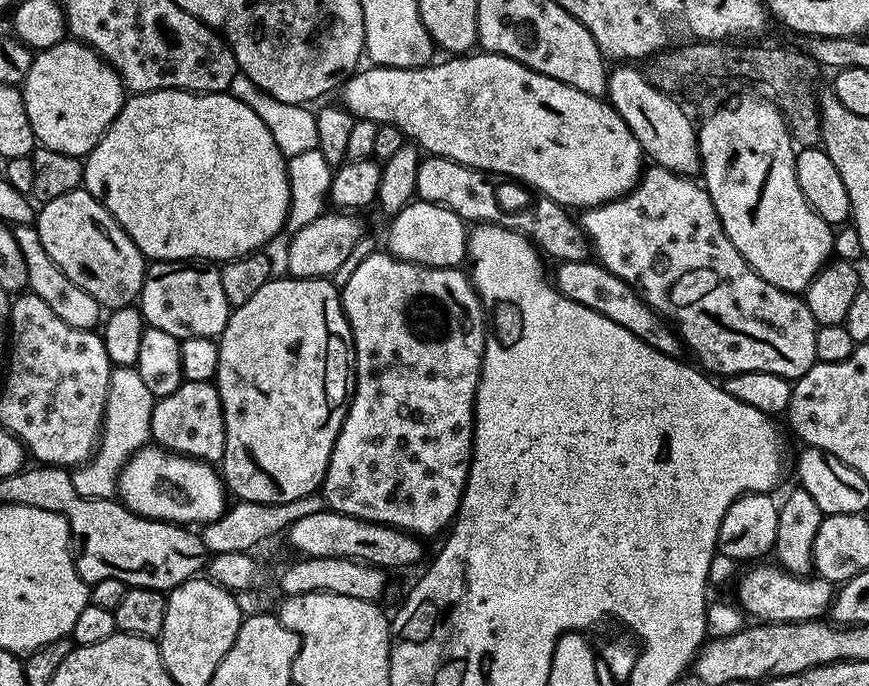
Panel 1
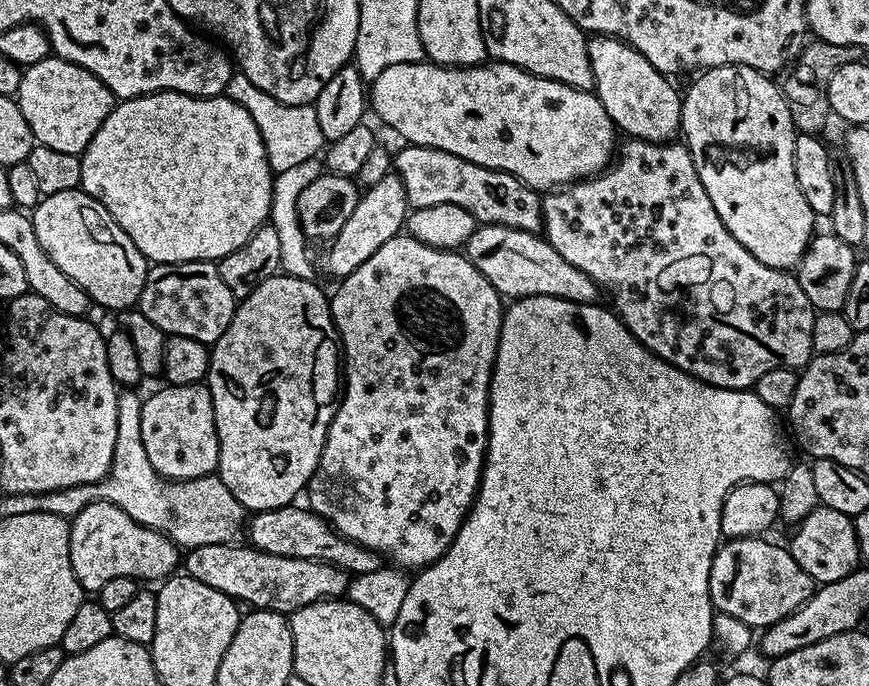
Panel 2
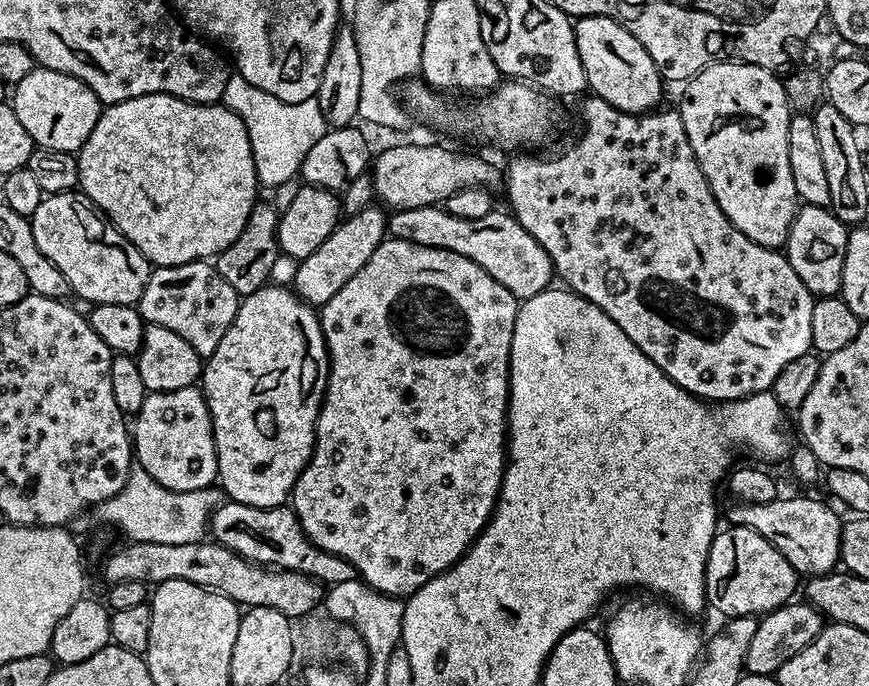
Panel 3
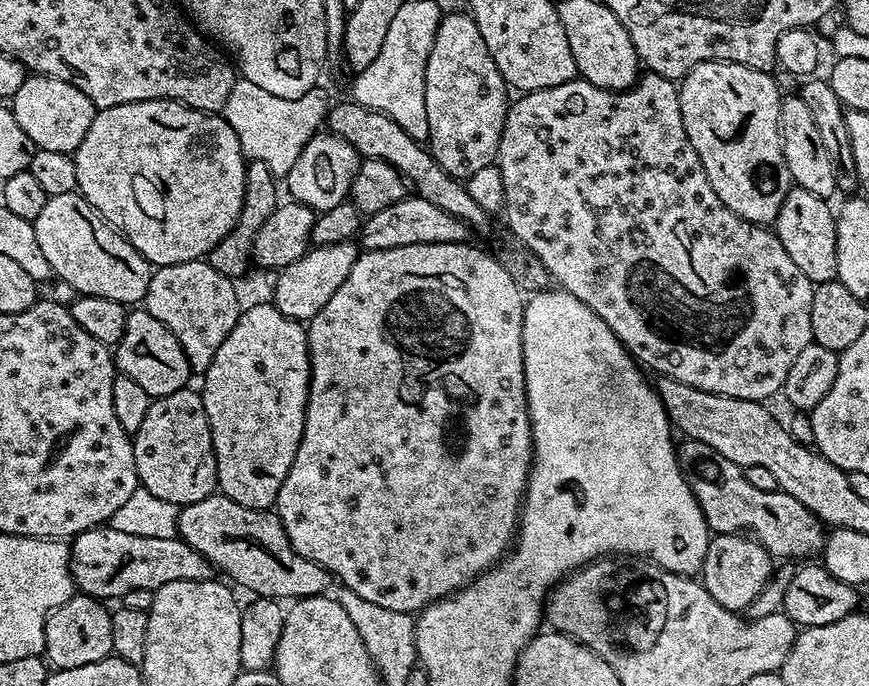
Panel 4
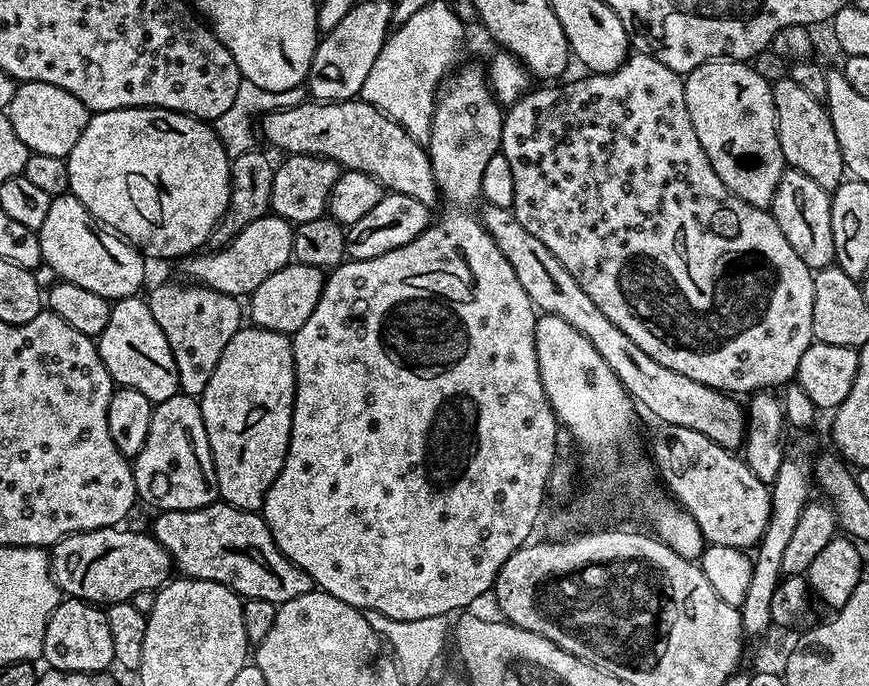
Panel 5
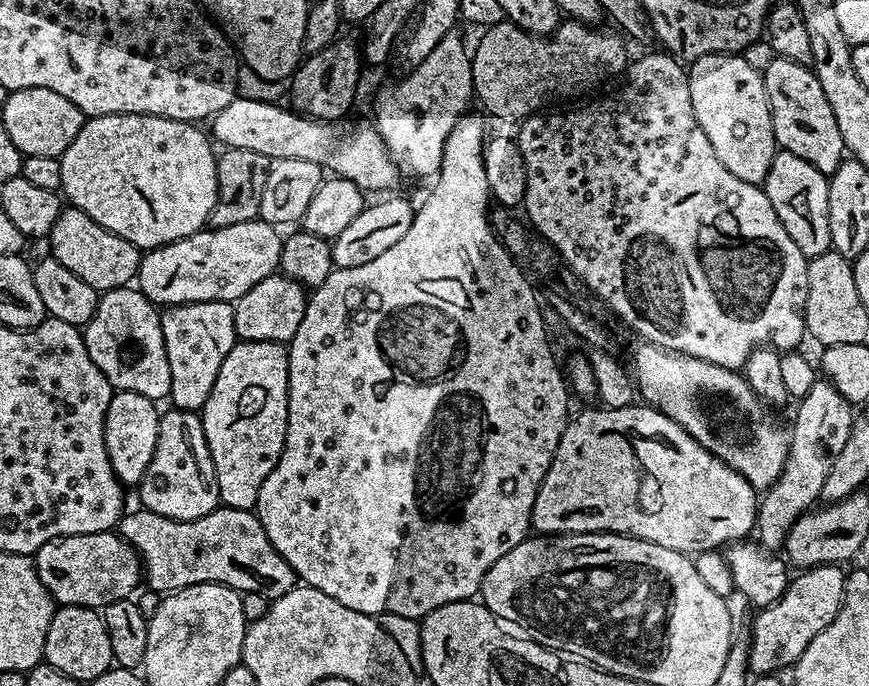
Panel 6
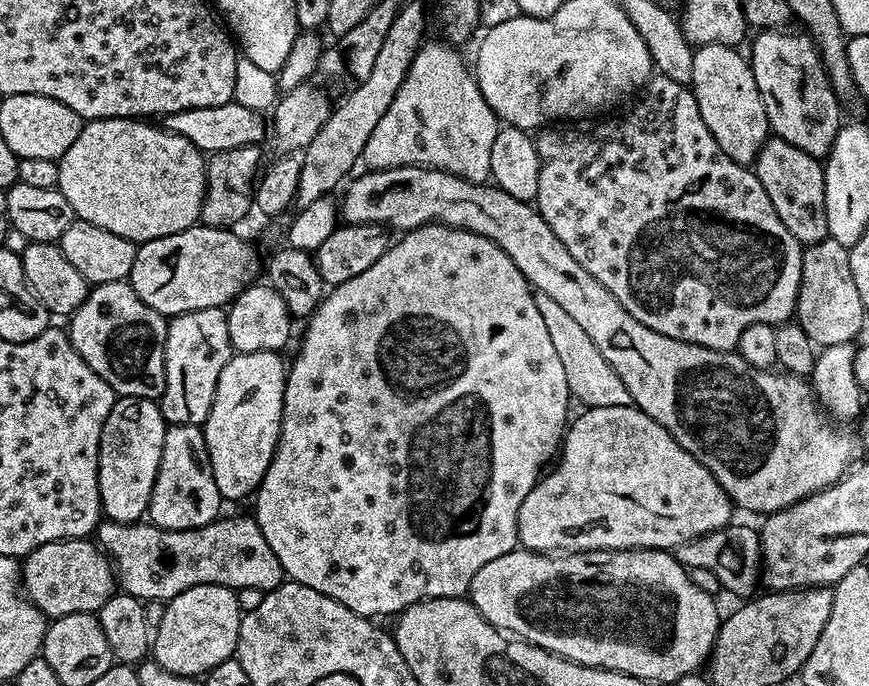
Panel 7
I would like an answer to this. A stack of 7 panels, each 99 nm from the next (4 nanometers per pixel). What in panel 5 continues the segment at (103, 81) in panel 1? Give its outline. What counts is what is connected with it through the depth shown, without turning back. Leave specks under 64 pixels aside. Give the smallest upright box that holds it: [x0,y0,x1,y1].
[7,82,88,157]

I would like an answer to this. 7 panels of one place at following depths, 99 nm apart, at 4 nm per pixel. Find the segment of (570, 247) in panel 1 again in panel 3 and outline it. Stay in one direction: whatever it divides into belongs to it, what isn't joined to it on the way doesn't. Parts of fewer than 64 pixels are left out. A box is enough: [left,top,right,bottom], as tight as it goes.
[370,144,502,212]

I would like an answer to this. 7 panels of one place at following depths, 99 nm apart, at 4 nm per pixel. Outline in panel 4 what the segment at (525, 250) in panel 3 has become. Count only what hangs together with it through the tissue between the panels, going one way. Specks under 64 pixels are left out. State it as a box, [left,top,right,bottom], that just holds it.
[358,194,470,250]

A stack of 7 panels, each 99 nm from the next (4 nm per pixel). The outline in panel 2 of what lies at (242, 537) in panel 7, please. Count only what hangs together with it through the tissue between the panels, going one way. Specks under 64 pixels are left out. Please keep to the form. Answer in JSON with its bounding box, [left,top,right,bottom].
[246,507,382,577]

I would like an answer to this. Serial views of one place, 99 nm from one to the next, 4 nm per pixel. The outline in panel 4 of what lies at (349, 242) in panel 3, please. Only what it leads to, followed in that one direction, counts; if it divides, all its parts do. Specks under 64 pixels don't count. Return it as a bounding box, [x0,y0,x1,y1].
[272,240,358,322]

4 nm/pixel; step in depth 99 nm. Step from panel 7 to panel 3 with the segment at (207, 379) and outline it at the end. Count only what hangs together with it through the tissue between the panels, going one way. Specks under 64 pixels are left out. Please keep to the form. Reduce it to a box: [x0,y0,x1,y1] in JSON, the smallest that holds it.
[142,260,242,358]

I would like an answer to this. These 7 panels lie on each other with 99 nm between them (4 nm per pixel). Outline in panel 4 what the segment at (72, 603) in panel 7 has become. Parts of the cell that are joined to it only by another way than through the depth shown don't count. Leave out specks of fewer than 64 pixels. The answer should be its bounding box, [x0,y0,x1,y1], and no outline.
[70,526,214,602]

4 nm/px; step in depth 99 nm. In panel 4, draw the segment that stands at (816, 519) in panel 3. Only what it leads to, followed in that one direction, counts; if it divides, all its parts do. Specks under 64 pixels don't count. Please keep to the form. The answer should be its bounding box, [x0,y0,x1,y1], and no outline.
[678,439,825,562]

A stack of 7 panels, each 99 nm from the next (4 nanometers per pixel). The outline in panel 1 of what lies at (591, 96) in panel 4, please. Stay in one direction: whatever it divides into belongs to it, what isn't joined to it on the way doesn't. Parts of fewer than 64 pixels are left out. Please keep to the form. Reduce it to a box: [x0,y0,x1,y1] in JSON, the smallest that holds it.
[578,166,818,382]

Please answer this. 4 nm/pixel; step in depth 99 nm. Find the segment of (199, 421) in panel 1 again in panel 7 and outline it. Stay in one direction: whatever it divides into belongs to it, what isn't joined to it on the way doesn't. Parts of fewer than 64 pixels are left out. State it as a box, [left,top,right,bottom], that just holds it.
[147,424,222,530]

